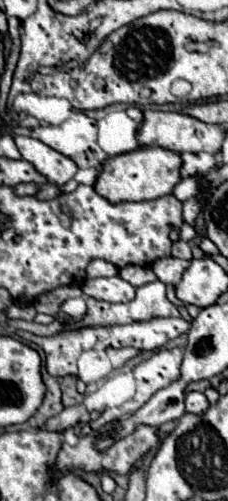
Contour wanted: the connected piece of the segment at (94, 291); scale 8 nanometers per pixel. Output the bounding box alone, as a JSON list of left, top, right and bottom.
[81,275,135,303]

